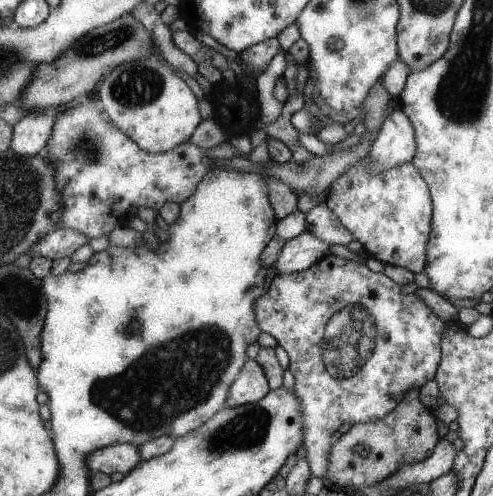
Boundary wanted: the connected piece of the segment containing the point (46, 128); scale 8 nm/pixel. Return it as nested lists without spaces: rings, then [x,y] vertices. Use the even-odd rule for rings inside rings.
[[[45,111],[22,117],[12,126],[9,149],[24,157],[38,154],[50,137],[55,119],[55,113]]]

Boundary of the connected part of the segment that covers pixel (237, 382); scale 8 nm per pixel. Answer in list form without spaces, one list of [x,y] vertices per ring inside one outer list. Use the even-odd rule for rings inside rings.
[[[247,359],[229,385],[223,408],[257,402],[266,392],[269,392],[268,382],[261,365],[255,360]]]

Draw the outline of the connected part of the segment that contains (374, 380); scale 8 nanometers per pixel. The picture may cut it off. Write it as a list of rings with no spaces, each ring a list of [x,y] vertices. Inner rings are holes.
[[[331,254],[318,260],[304,271],[278,273],[269,282],[267,290],[256,300],[254,304],[254,317],[260,332],[272,336],[282,348],[289,359],[288,369],[294,376],[292,386],[295,396],[300,404],[302,425],[304,435],[302,445],[306,452],[306,461],[313,477],[321,479],[328,470],[328,454],[331,444],[331,434],[343,423],[351,425],[355,423],[370,423],[379,420],[387,414],[410,388],[421,388],[428,380],[434,378],[440,361],[440,340],[441,331],[445,324],[434,314],[434,312],[415,293],[408,295],[401,294],[400,285],[393,282],[383,273],[374,273],[365,264],[360,265],[353,261],[337,258]]]

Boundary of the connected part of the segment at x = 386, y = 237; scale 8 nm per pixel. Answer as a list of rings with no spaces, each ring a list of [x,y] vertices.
[[[367,152],[364,157],[346,167],[325,192],[326,199],[323,202],[326,207],[352,234],[353,240],[357,240],[363,246],[369,257],[379,260],[384,265],[395,265],[410,270],[412,273],[422,270],[426,259],[426,242],[430,231],[432,200],[428,184],[425,184],[411,162],[380,173],[372,173]]]

